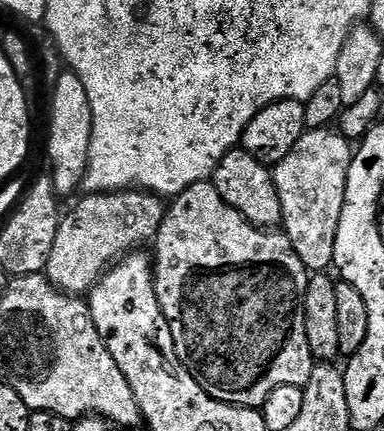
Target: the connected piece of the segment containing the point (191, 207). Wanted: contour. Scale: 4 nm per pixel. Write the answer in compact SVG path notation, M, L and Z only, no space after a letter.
M212 181L196 182L184 192L176 195L168 203L163 224L157 229L156 238L152 239L151 261L153 263L153 284L155 296L159 300L159 308L163 308L163 316L169 322L171 336L175 340L175 352L179 360L195 376L198 384L215 400L226 402L232 406L259 408L275 392L275 388L283 388L283 384L304 387L311 380L311 372L315 359L307 344L307 324L303 324L303 296L307 292L307 284L311 277L303 260L295 256L295 248L291 248L291 240L280 229L252 226L249 221L213 187Z

